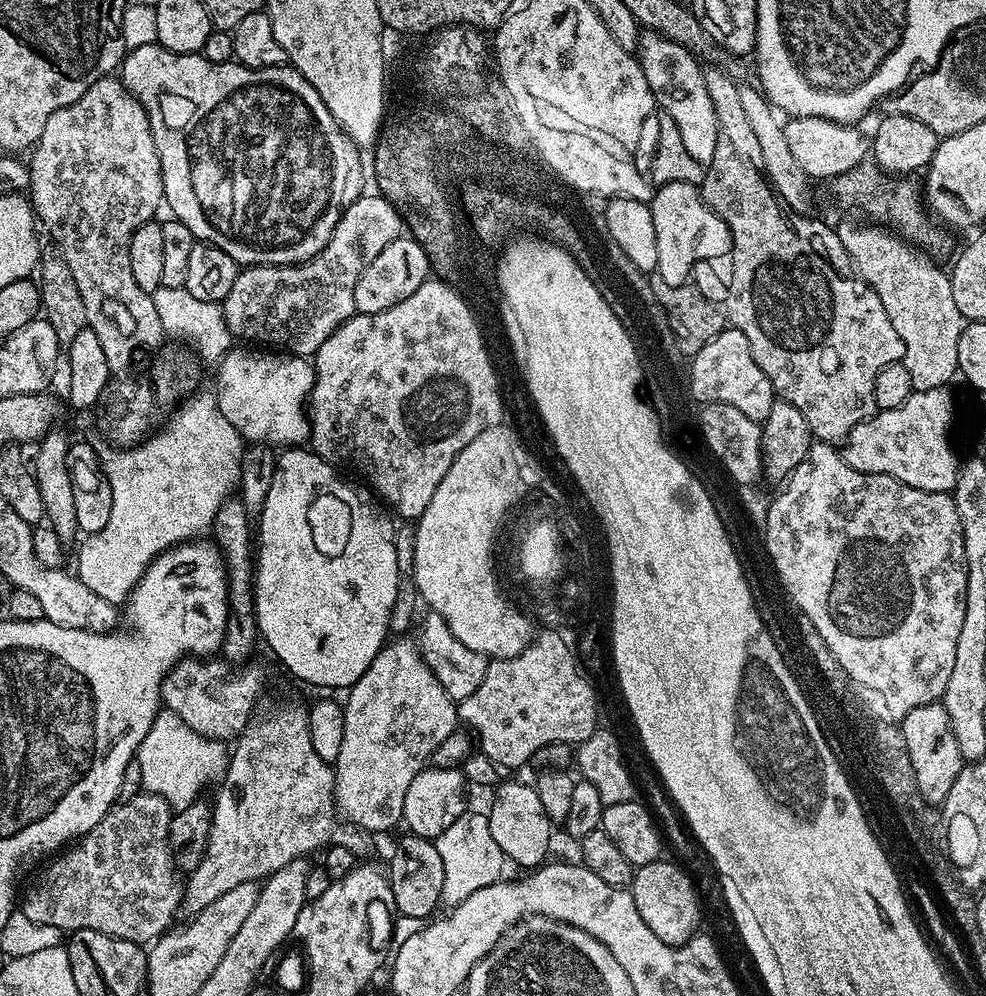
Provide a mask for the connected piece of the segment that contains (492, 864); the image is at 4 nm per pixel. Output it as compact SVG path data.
M464 812L448 830L435 839L436 849L443 864L442 902L450 908L465 901L476 890L497 884L503 877L506 857L494 836L490 833L489 820L485 813Z

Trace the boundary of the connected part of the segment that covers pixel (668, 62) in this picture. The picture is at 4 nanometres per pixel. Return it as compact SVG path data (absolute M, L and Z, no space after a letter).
M651 30L640 37L638 59L657 105L674 118L689 153L699 164L707 166L714 158L714 146L718 142L718 118L714 114L714 102L710 102L710 93L706 91L700 60L690 49Z

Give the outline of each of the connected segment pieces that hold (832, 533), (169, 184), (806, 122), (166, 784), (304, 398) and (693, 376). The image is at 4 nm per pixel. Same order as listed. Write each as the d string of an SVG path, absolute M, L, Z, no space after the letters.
M813 442L808 457L792 471L788 479L773 498L769 507L767 523L769 543L773 555L776 556L777 567L788 585L788 591L795 593L796 600L804 605L808 615L816 622L816 629L824 634L824 639L831 644L833 652L843 661L848 672L855 676L874 697L877 711L881 716L893 716L904 720L910 710L918 710L918 706L935 704L943 697L946 682L950 682L950 674L954 670L954 654L958 647L958 633L962 630L962 617L966 615L966 554L962 546L962 522L958 522L958 510L954 506L951 495L946 492L927 492L914 486L906 486L898 482L898 478L886 474L866 474L862 470L854 470L844 460L837 445Z
M147 44L146 46L138 46L131 49L125 55L119 69L119 79L124 81L125 88L140 101L145 112L148 113L148 121L150 122L150 130L154 138L154 146L158 150L158 158L160 159L160 173L162 174L162 186L164 187L163 203L168 204L168 208L175 219L180 220L186 226L190 226L190 234L196 237L197 241L213 244L222 250L226 250L226 254L230 254L230 258L234 258L234 262L241 266L251 266L253 264L300 264L304 260L310 259L311 256L317 256L320 251L326 246L326 242L330 240L330 234L334 234L334 226L338 222L341 212L346 207L346 199L344 195L348 192L348 183L352 180L352 175L356 172L356 167L359 166L360 160L358 149L347 134L340 129L340 124L334 118L334 114L330 114L330 110L326 110L326 102L322 102L322 98L318 98L318 90L314 90L314 86L310 86L310 82L306 82L306 78L302 78L302 74L297 68L289 66L287 63L279 64L273 68L247 68L246 65L239 62L229 62L226 64L211 64L202 54L195 52L171 52L162 47L161 44Z
M793 116L784 124L786 143L794 158L798 158L798 166L813 181L831 181L833 177L846 174L852 168L865 163L870 152L870 140L859 132L859 127L850 124L835 124L821 116Z
M165 708L156 716L137 752L143 789L166 798L176 812L197 801L206 786L223 779L228 758L228 748L223 741L198 734Z
M240 346L233 347L229 350L222 359L219 361L218 367L220 369L216 372L216 388L214 387L214 395L218 406L220 407L220 413L225 416L230 422L230 426L234 426L234 430L238 430L240 435L244 437L245 441L255 442L257 445L277 446L276 444L284 444L280 446L304 446L309 443L310 440L310 416L306 411L306 405L309 403L312 395L312 387L316 381L316 369L311 359L303 356L293 356L291 354L281 354L276 350L256 350L260 352L251 352L251 347Z
M731 326L725 327L713 340L706 342L702 350L696 352L687 375L687 391L692 400L700 400L701 405L734 406L734 410L742 410L746 418L757 422L763 422L767 418L770 406L778 399L772 390L770 378L766 378L766 374L762 374L762 366L754 362L754 354L750 350L750 342L746 342L746 334Z

